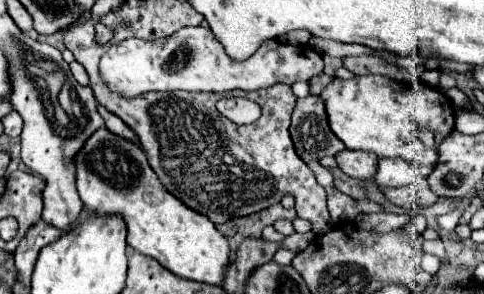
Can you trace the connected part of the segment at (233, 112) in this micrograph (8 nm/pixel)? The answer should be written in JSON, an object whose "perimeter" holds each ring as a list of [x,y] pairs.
{"perimeter":[[[222,98],[217,102],[217,110],[237,125],[250,124],[261,116],[261,107],[245,98]]]}

